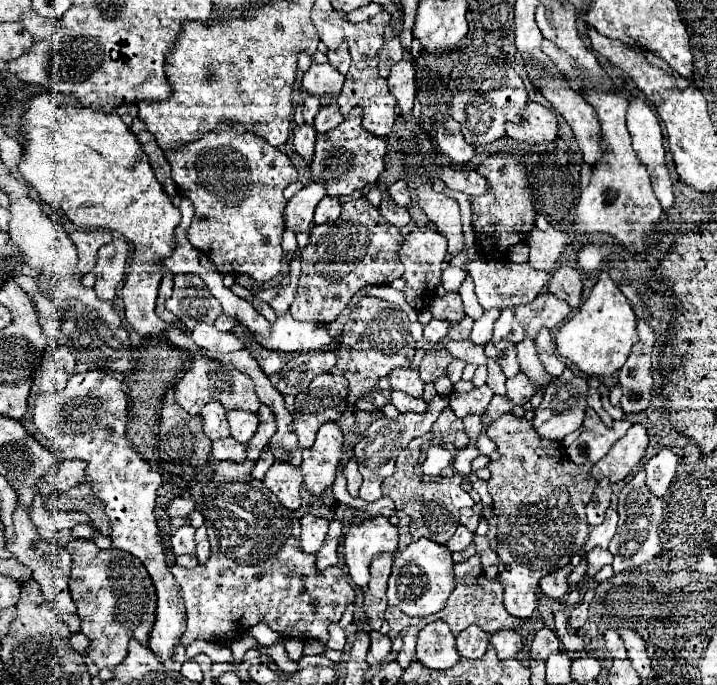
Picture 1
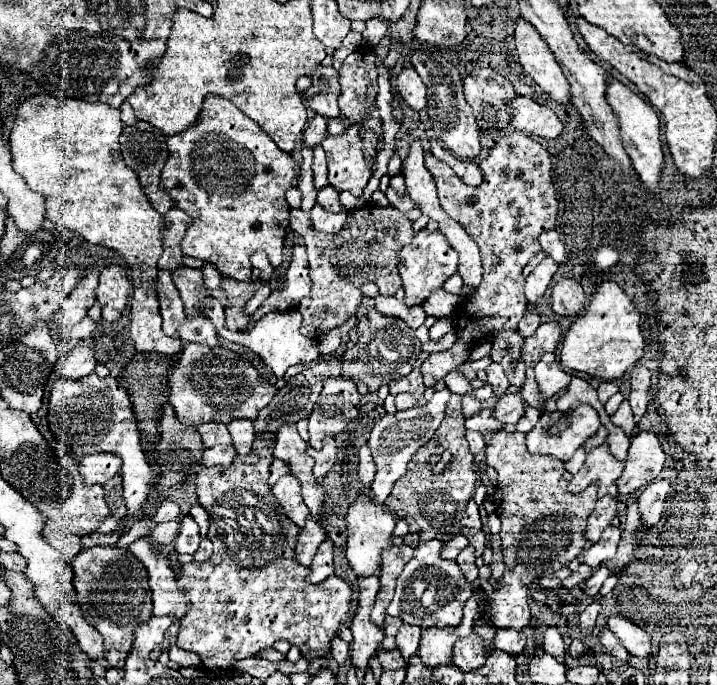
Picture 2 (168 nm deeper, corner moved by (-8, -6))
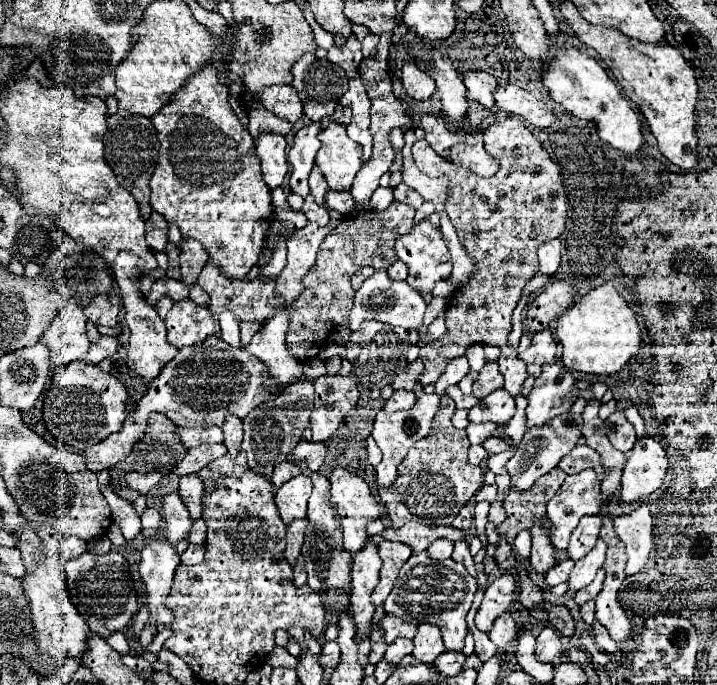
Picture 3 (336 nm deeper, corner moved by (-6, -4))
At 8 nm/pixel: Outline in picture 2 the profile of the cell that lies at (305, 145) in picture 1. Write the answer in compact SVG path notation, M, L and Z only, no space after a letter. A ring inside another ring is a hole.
M317 146L313 152L313 186L315 186L315 190L329 186L329 182L327 182L327 160L325 160L325 152L321 146Z

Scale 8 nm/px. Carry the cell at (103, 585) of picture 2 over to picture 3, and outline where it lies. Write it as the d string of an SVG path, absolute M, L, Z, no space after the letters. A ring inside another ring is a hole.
M117 550L95 556L91 552L81 554L67 562L67 586L75 608L87 620L87 626L103 638L115 632L123 632L139 610L139 582L133 580L125 556Z

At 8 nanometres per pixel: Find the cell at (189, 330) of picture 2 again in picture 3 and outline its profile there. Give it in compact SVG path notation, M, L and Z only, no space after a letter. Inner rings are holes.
M191 300L175 302L165 318L167 338L173 346L193 346L215 334L215 316L207 306L197 306Z

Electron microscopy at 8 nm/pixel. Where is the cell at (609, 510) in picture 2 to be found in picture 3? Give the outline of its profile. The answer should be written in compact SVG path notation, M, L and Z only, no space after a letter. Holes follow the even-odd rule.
M583 516L571 534L571 542L567 546L567 556L571 560L583 558L595 546L601 526L603 526L603 516Z

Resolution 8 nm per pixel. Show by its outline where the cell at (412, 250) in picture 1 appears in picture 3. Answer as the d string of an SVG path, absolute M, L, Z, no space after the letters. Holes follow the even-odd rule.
M423 220L419 224L413 226L413 230L401 238L397 238L395 244L395 252L397 258L403 260L409 268L409 276L407 276L407 284L417 290L419 294L429 294L433 290L433 286L441 280L447 280L453 268L451 256L449 256L449 248L443 240L443 234L437 226L433 226L429 220Z

